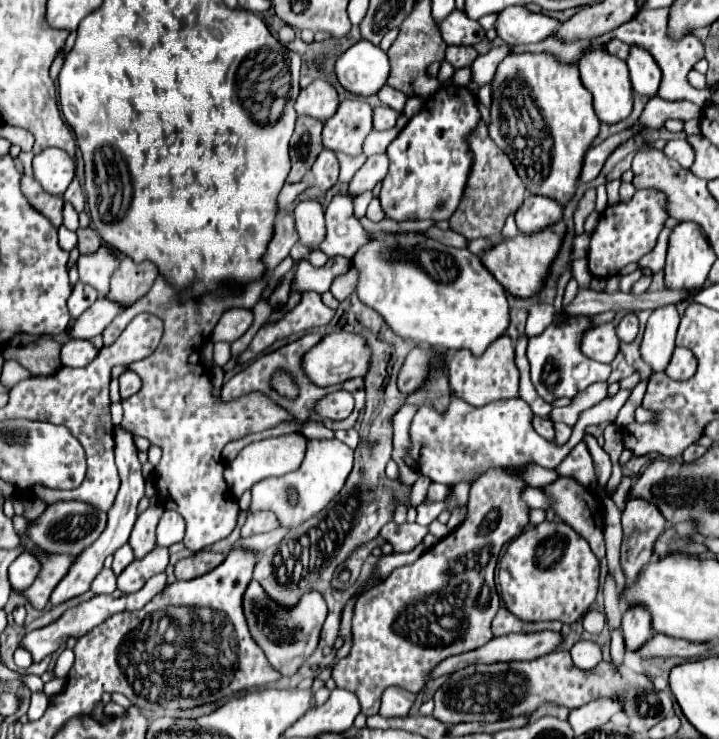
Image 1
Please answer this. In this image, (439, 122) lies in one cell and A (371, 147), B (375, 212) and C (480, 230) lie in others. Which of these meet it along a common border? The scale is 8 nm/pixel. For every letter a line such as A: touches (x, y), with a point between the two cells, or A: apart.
A: touches (391, 141)
B: touches (381, 207)
C: touches (471, 169)

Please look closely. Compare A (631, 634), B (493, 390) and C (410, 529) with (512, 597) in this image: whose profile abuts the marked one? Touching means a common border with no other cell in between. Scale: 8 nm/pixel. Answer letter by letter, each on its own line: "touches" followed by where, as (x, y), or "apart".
A: apart
B: apart
C: apart

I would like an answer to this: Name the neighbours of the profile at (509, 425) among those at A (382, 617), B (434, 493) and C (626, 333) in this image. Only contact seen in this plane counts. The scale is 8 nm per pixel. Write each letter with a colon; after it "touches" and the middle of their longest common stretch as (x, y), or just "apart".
A: touches (488, 470)
B: touches (442, 483)
C: apart

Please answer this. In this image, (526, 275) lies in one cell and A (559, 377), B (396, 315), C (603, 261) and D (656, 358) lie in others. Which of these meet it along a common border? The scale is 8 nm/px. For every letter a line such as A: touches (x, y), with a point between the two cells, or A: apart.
A: apart
B: touches (493, 275)
C: apart
D: apart

